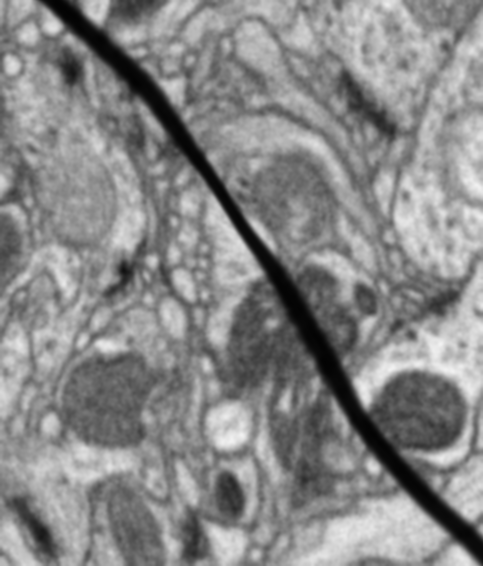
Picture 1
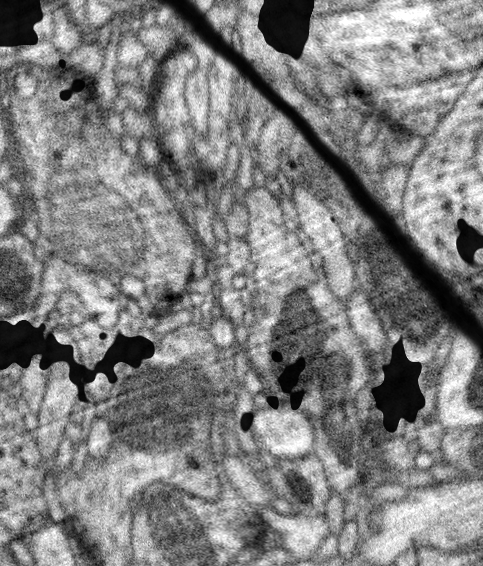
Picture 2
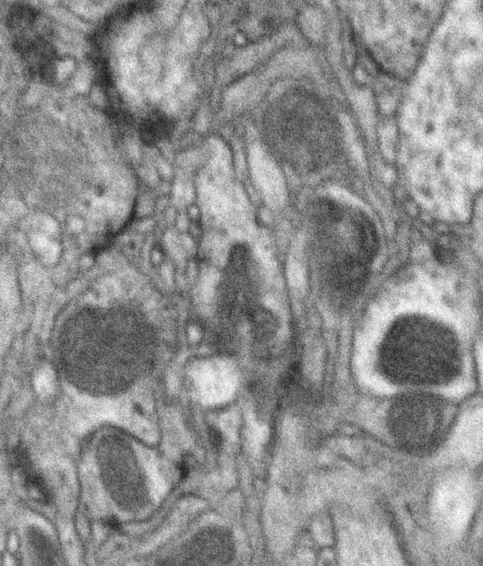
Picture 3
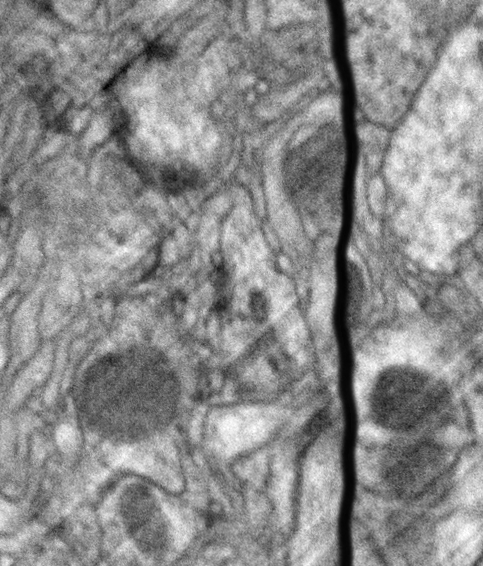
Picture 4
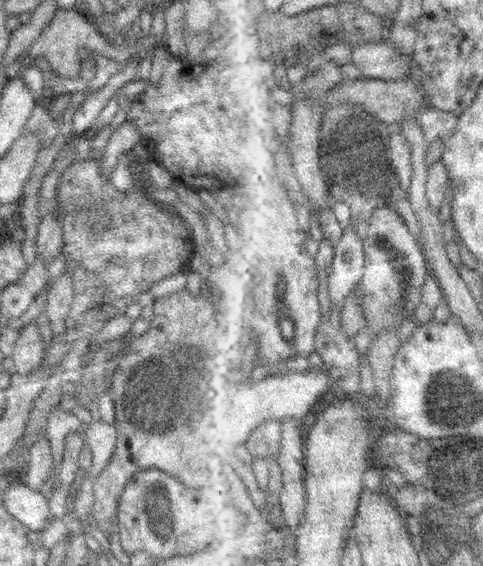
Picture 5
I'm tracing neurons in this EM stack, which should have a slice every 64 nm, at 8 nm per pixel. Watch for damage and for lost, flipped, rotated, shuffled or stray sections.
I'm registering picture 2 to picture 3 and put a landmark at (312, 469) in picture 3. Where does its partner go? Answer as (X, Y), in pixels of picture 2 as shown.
(392, 504)

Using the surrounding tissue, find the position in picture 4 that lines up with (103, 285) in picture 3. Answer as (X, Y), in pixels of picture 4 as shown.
(124, 334)

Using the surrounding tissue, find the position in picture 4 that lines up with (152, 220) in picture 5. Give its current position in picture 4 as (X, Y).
(121, 228)

